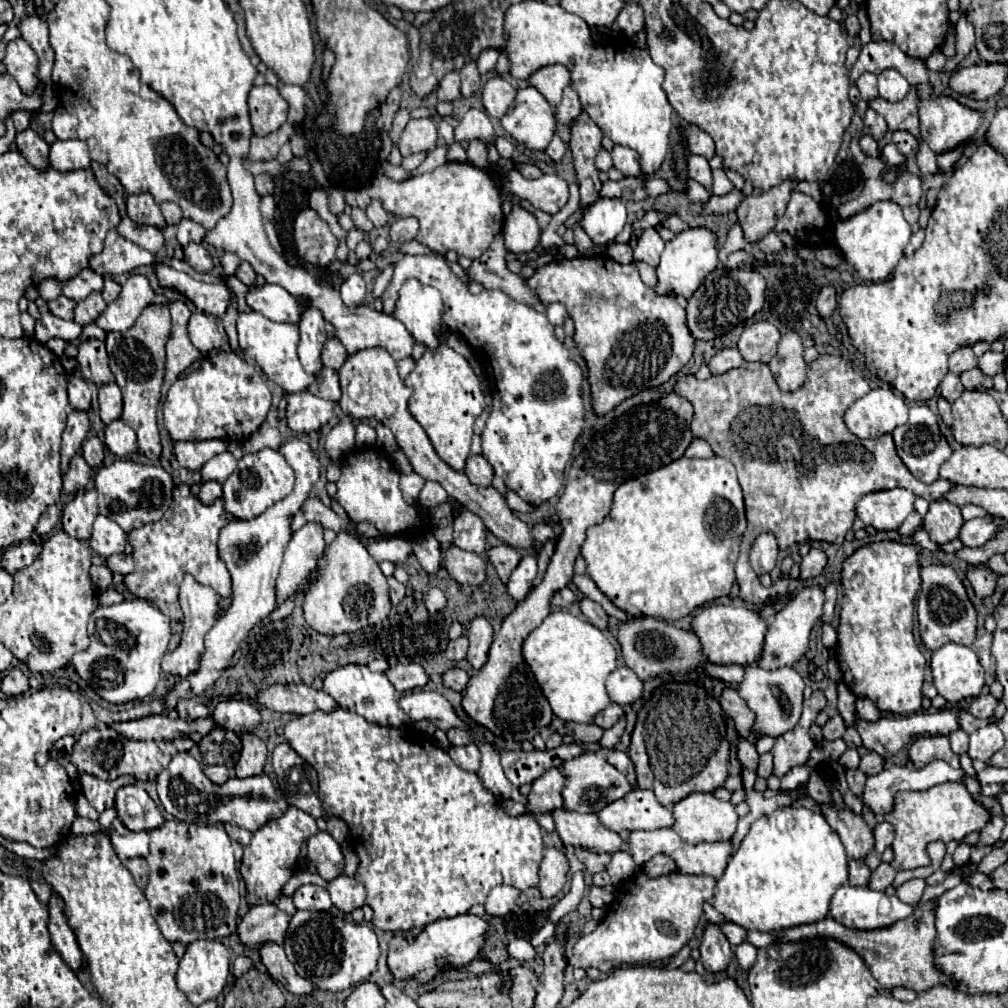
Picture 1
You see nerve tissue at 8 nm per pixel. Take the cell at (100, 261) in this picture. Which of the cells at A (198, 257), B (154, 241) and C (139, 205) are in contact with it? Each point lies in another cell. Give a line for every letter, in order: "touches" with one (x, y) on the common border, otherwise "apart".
A: touches (193, 268)
B: touches (134, 243)
C: apart

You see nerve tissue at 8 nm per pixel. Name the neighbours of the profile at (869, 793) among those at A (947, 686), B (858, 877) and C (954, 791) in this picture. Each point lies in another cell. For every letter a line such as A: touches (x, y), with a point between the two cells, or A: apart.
A: apart
B: apart
C: touches (921, 790)

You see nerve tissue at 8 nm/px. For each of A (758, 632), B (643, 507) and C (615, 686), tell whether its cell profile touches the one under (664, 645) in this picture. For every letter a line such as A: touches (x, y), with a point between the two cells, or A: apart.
A: touches (701, 644)
B: touches (652, 617)
C: touches (633, 671)

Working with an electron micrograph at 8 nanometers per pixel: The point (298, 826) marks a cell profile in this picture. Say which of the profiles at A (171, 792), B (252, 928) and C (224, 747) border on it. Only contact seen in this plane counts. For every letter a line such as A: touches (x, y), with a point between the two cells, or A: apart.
A: touches (271, 820)
B: touches (261, 903)
C: apart

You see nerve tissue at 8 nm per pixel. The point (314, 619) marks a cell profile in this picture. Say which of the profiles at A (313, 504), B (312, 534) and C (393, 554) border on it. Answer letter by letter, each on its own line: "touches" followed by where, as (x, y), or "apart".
A: touches (347, 530)
B: touches (314, 567)
C: touches (370, 553)

